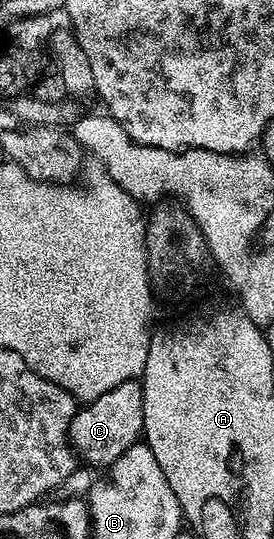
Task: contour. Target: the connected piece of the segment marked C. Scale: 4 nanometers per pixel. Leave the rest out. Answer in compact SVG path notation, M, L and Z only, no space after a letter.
M141 382L121 383L99 399L89 400L77 414L68 432L69 446L74 448L75 456L90 467L108 469L133 443L143 438L144 397Z

